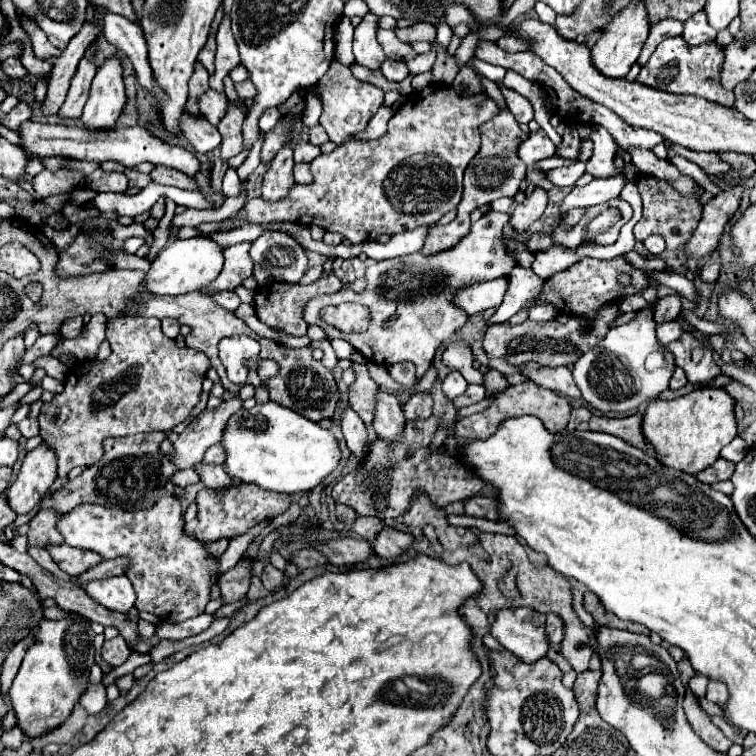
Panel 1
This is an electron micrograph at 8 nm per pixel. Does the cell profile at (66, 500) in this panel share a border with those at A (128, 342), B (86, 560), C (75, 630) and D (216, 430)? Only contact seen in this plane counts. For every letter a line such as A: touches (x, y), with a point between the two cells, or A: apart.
A: touches (119, 437)
B: apart
C: apart
D: touches (172, 462)

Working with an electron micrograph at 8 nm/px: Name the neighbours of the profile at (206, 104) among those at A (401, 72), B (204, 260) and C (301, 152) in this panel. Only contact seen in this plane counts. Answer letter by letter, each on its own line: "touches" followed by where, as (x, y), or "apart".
A: apart
B: apart
C: apart

